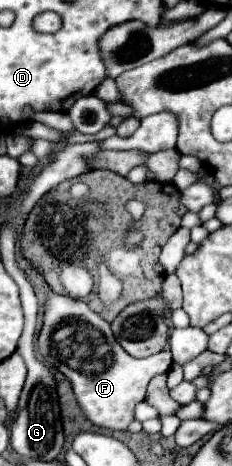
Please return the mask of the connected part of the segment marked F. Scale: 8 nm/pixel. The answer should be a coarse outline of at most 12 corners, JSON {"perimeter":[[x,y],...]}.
{"perimeter":[[53,290],[41,360],[85,418],[125,430],[171,352],[129,356],[97,312]]}

